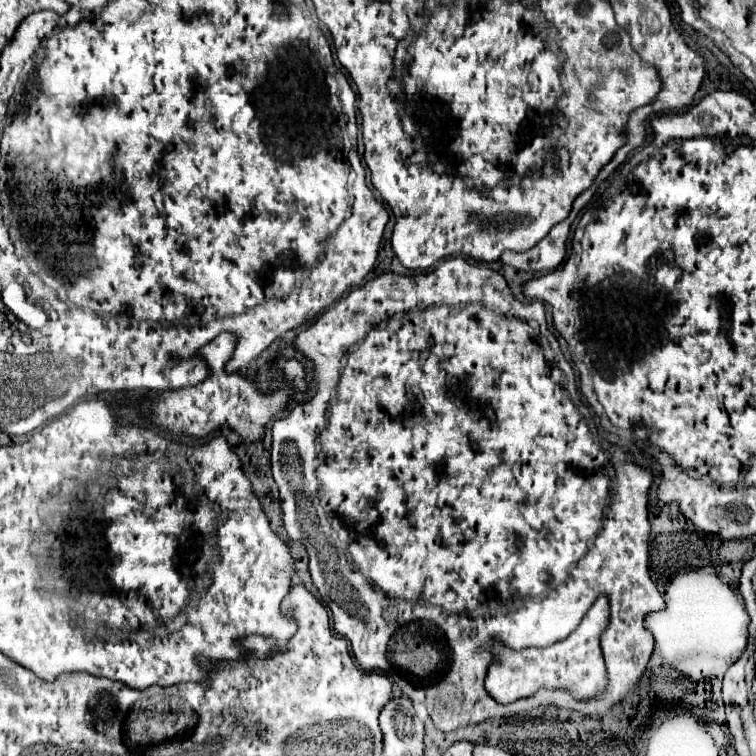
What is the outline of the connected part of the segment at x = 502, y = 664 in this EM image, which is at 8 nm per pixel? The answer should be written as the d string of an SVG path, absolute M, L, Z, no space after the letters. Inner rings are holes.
M598 596L590 610L584 614L576 630L546 648L524 648L512 650L500 642L492 644L490 652L496 660L486 670L486 692L500 704L510 704L520 698L532 698L540 688L546 690L566 690L572 694L574 700L588 702L606 692L608 678L604 656L600 650L600 636L608 628L610 618L610 604L606 596Z

